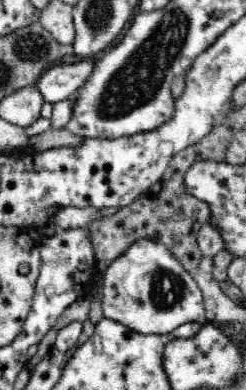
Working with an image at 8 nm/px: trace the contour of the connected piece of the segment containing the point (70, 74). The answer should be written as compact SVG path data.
M96 58L82 59L72 64L59 64L50 68L36 81L36 88L43 96L44 103L57 103L58 101L72 98L76 91L91 75Z

